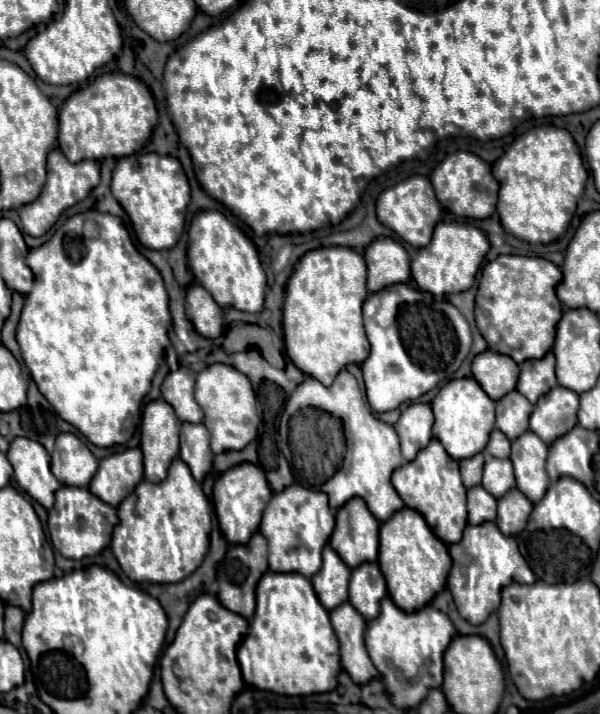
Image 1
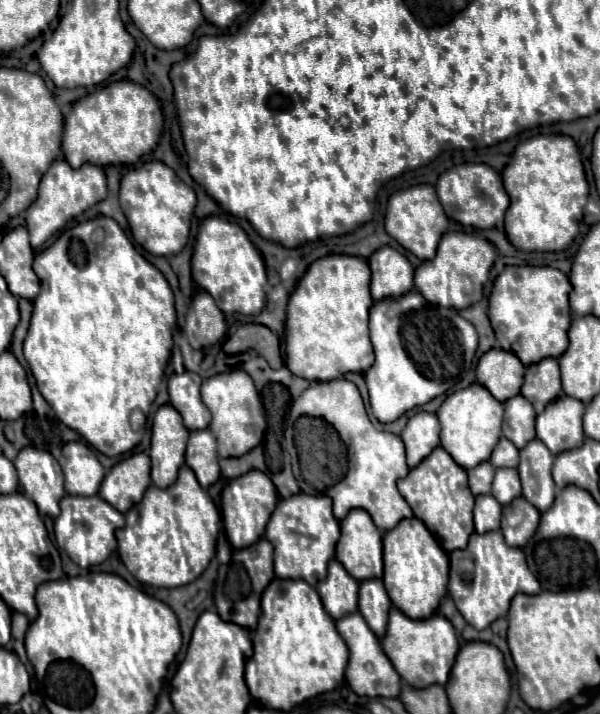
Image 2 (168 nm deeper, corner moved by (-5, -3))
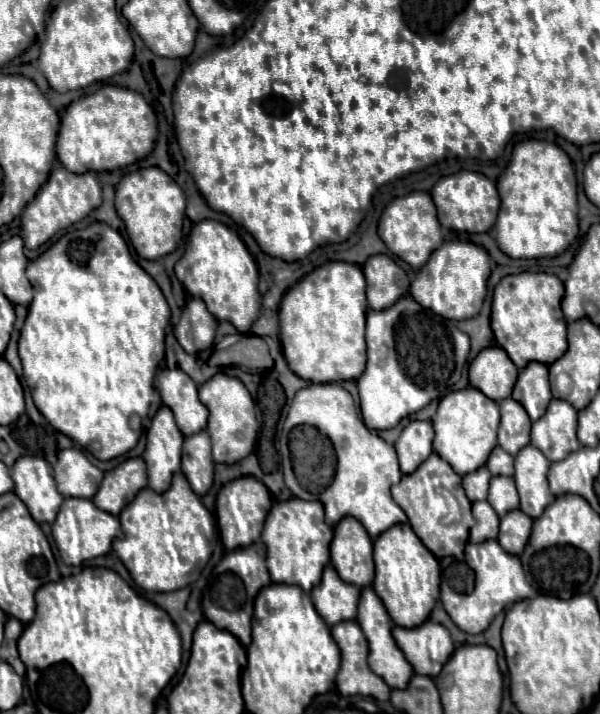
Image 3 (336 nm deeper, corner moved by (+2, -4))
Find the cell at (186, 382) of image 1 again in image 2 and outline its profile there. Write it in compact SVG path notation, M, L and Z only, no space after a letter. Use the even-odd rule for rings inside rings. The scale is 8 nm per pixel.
M194 372L172 374L168 380L170 404L184 418L184 426L188 430L206 430L210 424L210 412L200 398L202 378Z

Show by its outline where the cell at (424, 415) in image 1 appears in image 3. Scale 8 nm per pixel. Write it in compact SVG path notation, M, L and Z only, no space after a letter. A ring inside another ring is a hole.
M411 421L395 441L399 465L403 473L413 473L421 461L433 451L433 425L431 421Z

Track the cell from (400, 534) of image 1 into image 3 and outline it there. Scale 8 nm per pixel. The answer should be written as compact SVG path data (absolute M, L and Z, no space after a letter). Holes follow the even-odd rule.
M409 523L405 525L393 525L381 537L375 539L373 549L375 559L375 581L373 589L381 597L387 613L391 615L395 625L405 627L417 627L429 619L429 613L439 599L439 561L425 549L421 539L413 533L413 527Z

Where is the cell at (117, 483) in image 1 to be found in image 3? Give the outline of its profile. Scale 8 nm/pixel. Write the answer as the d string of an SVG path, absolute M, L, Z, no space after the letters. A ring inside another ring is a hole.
M133 457L105 473L101 489L93 497L93 503L117 517L143 487L147 487L145 461L141 457Z

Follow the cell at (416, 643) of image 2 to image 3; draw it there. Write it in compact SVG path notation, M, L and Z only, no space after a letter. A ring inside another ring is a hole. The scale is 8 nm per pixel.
M431 619L413 629L393 625L391 633L415 675L437 677L453 653L449 631Z

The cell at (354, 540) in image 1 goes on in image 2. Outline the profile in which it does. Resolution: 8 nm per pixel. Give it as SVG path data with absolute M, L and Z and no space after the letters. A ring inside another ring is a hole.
M356 508L340 522L342 536L336 546L336 558L356 580L382 576L382 532L372 524L368 512Z

